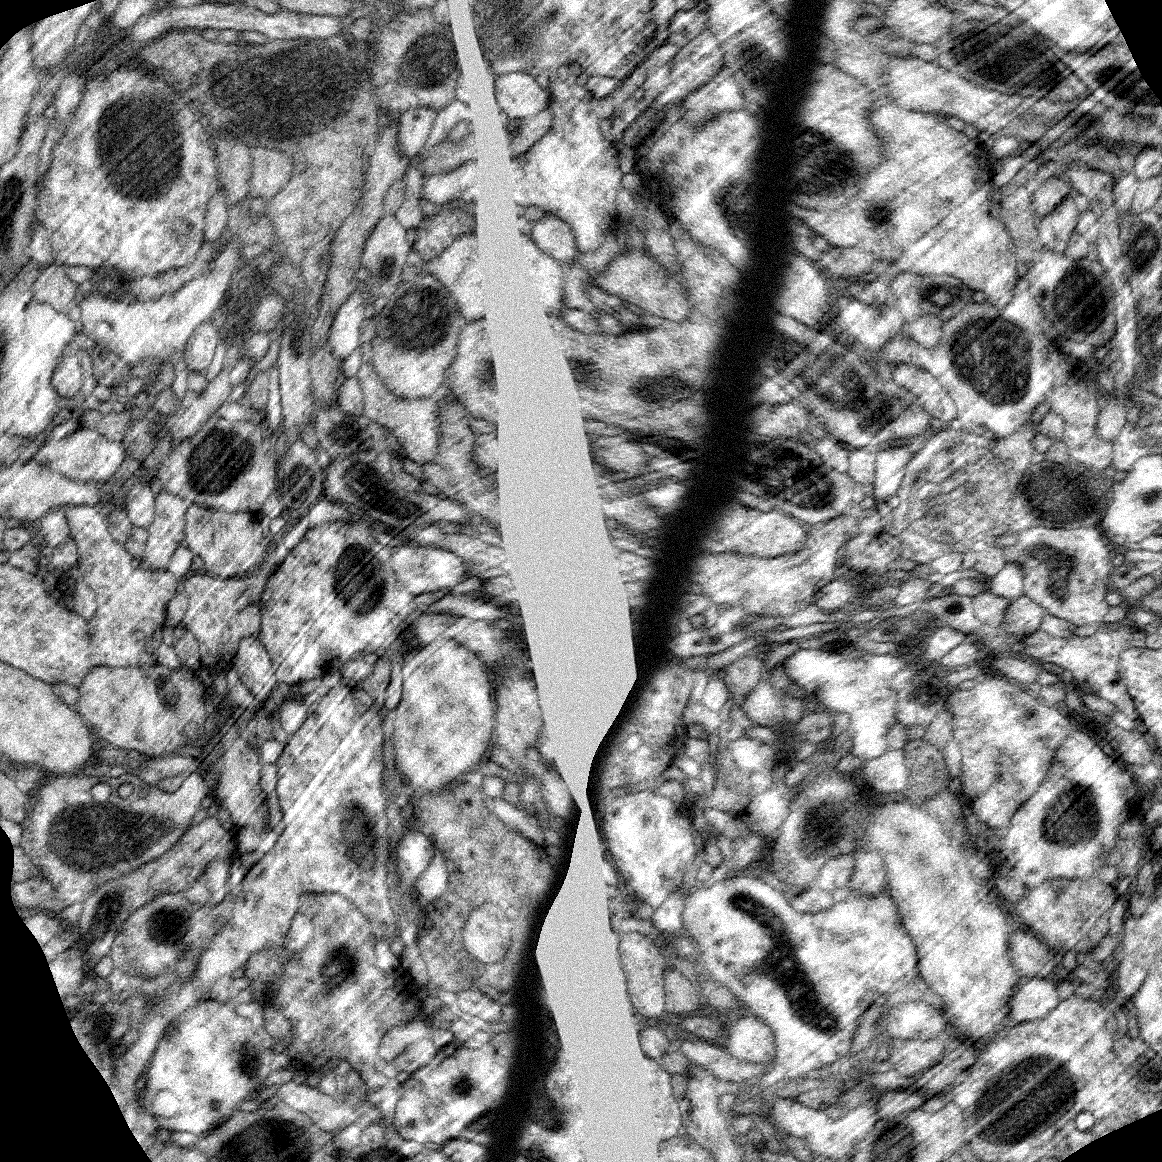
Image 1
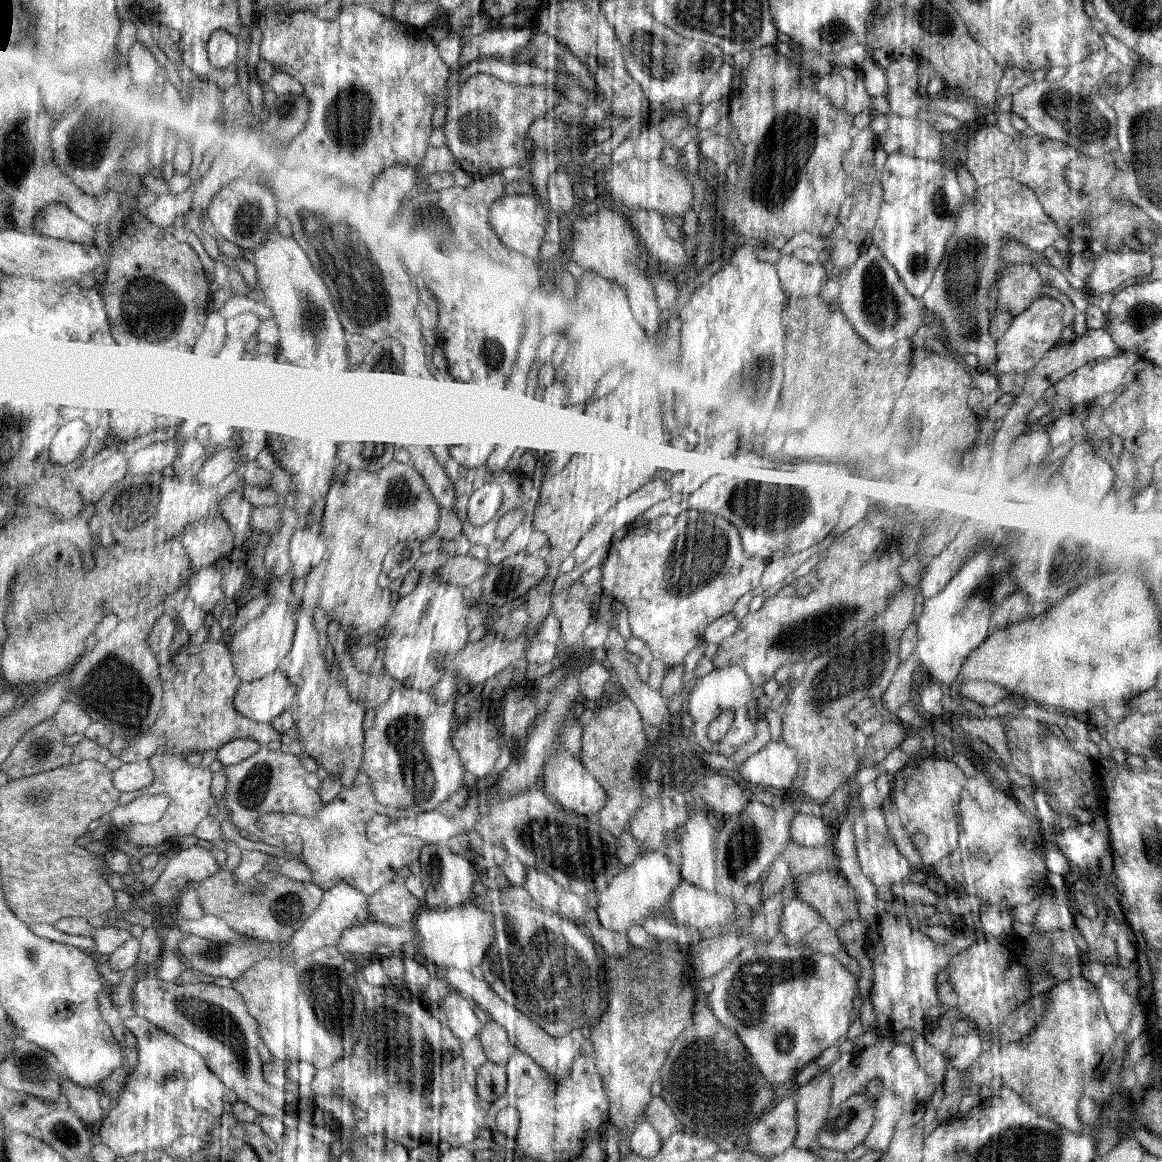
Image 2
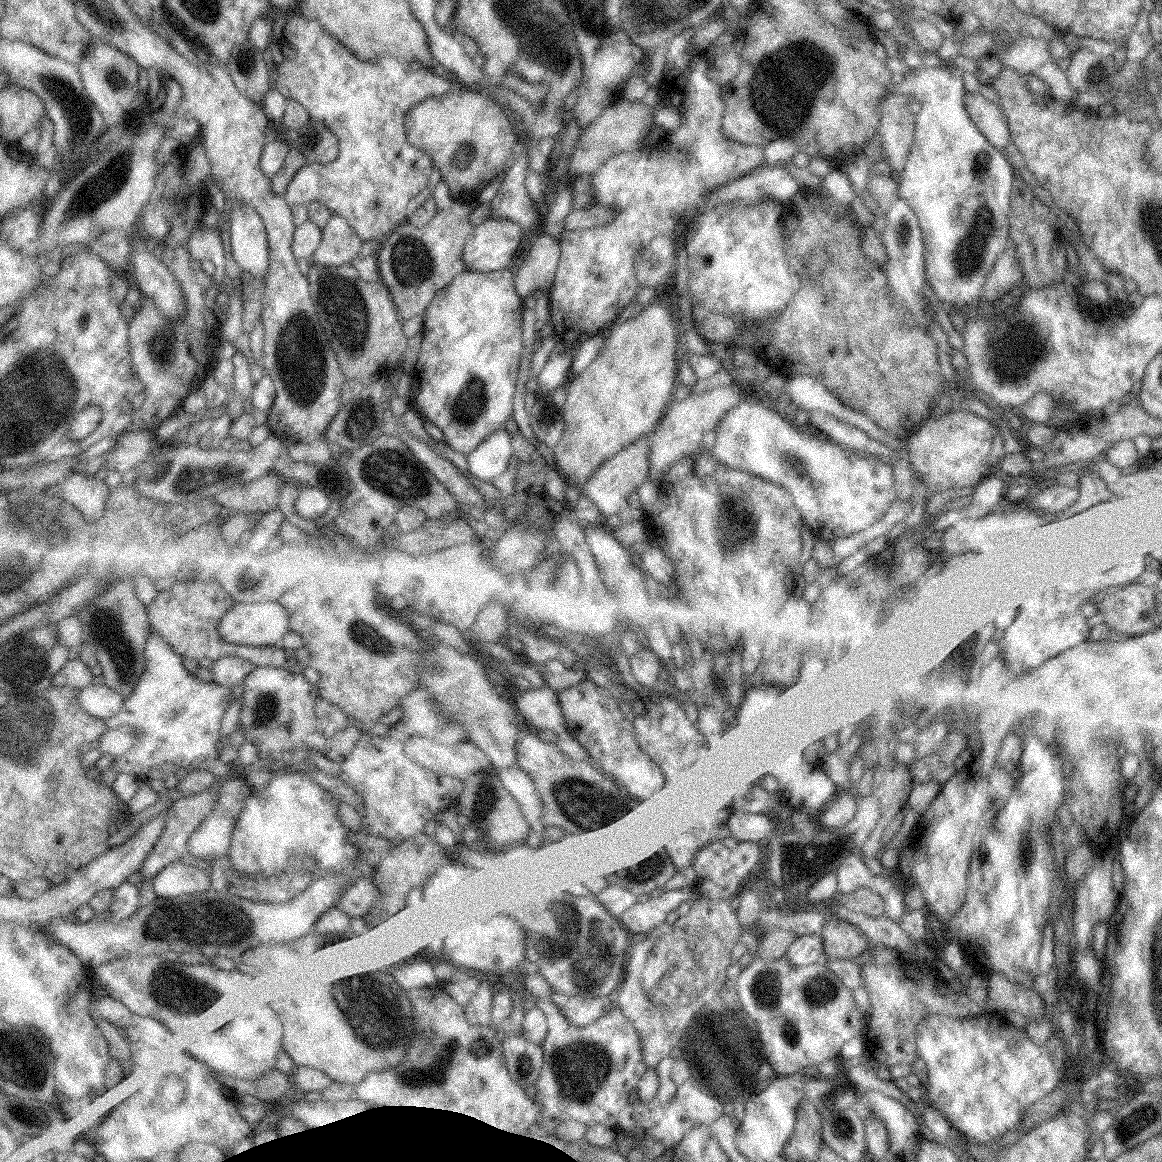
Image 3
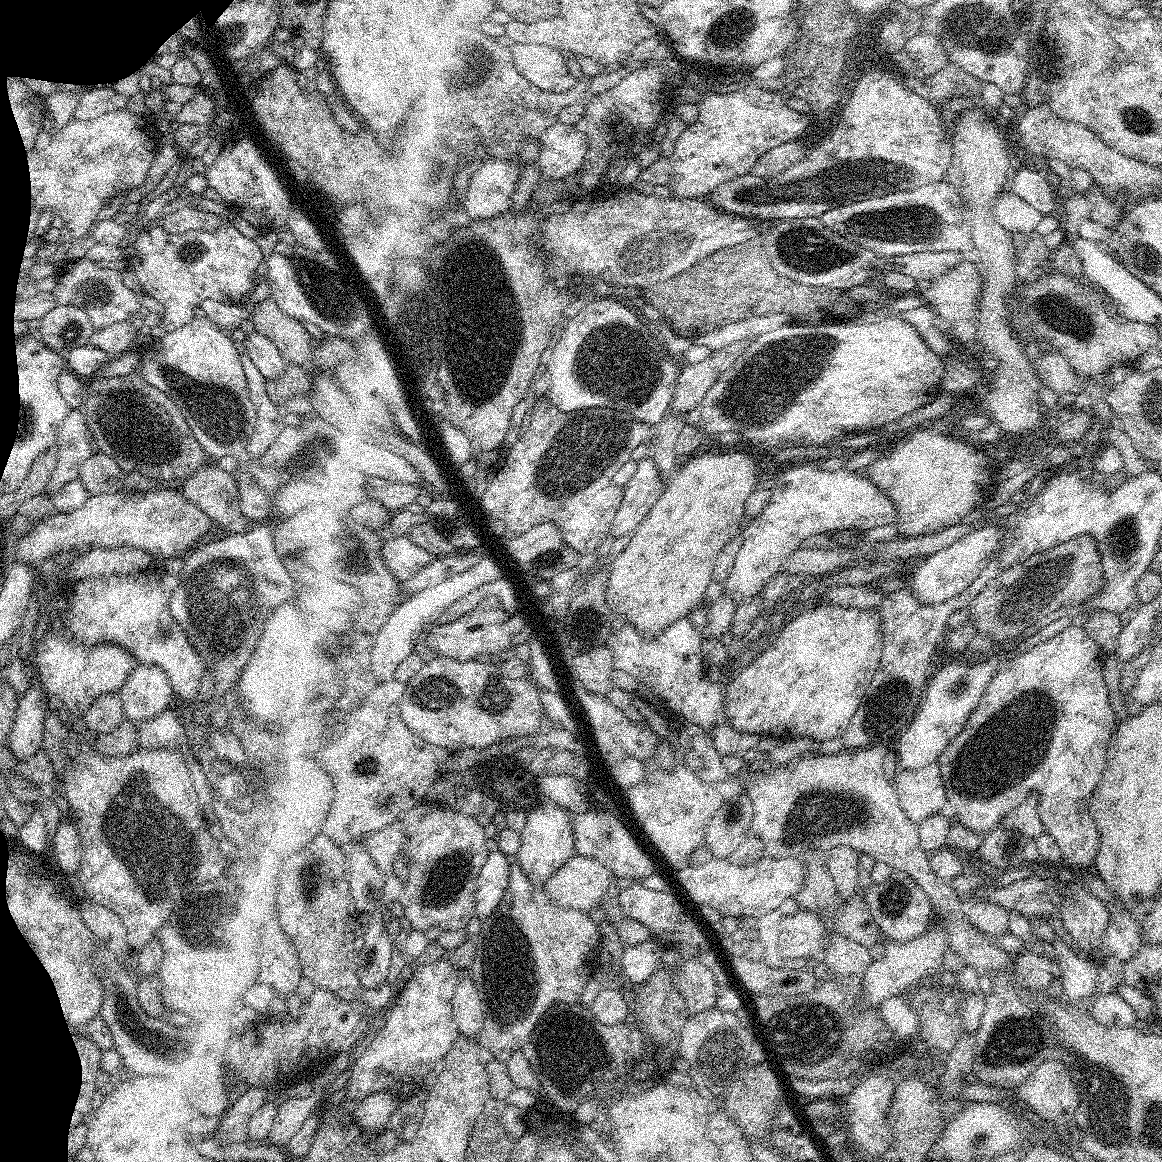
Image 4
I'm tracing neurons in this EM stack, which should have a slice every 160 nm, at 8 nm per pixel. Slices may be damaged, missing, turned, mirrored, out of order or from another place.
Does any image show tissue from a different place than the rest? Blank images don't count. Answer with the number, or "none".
none

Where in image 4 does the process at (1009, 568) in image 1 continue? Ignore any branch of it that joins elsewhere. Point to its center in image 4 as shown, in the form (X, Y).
(263, 353)

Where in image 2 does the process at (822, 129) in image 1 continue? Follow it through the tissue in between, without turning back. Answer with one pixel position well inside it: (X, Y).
(304, 1011)

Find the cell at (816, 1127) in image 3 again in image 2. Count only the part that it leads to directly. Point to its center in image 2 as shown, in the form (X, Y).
(812, 1097)

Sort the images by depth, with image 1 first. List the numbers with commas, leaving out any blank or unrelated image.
1, 3, 2, 4

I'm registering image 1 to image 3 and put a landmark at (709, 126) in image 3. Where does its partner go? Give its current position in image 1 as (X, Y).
(324, 883)

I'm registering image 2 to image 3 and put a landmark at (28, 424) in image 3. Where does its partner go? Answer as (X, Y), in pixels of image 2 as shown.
(17, 443)

